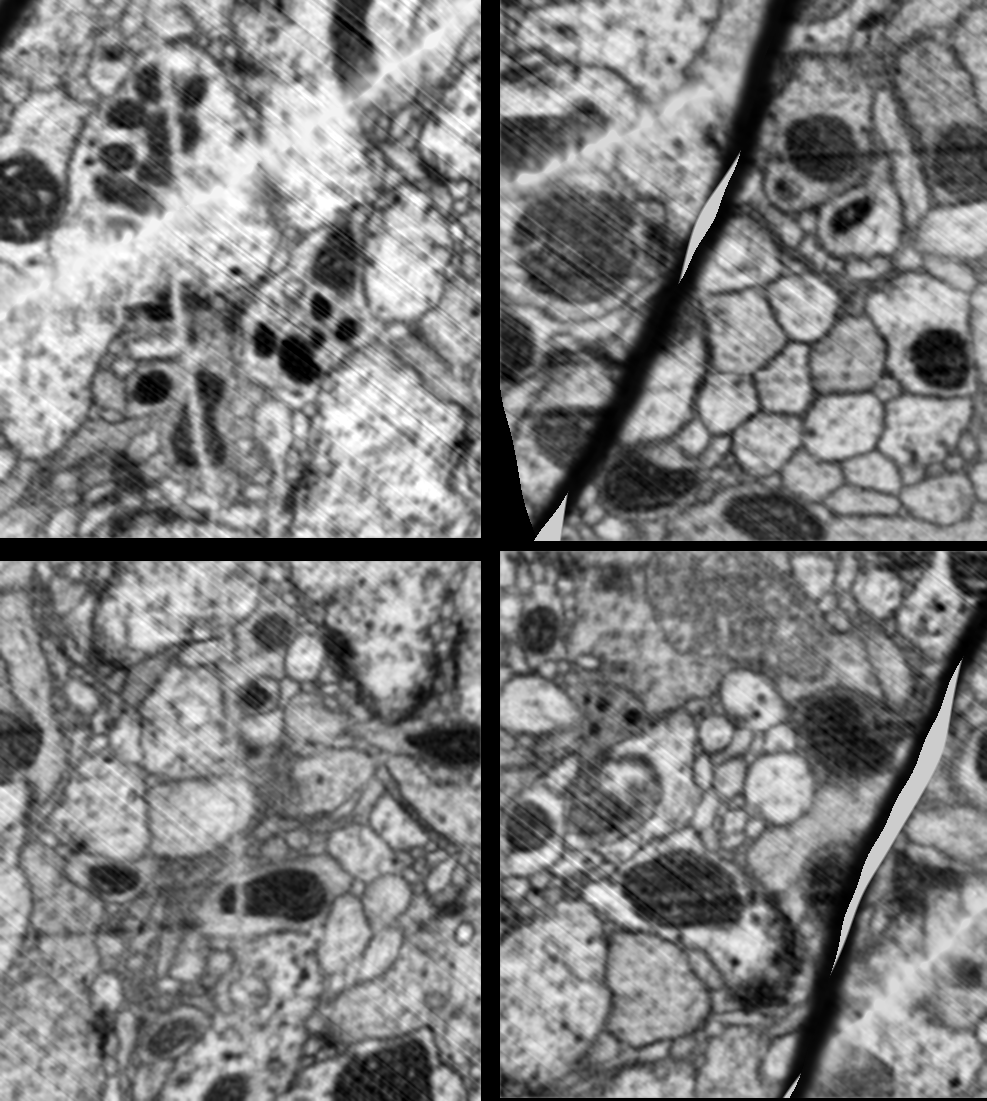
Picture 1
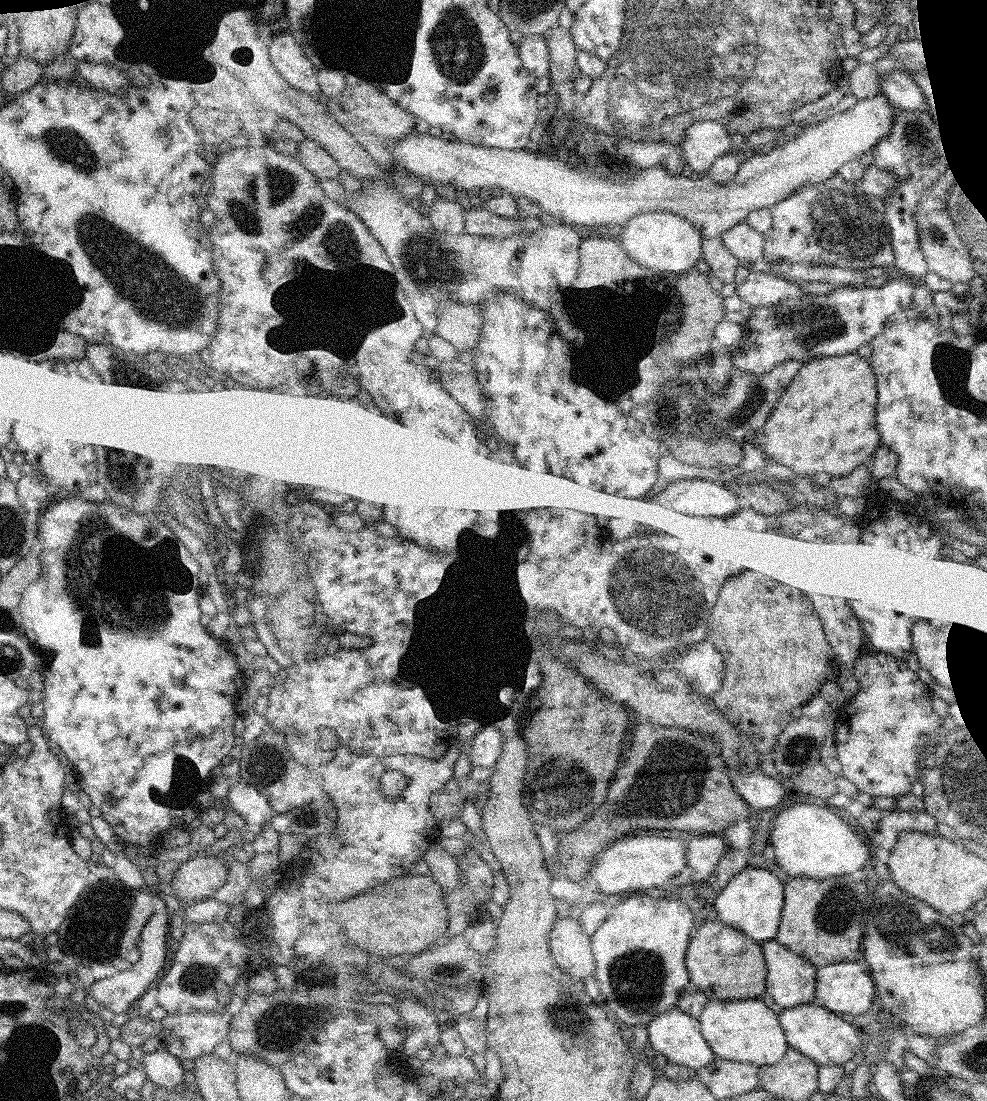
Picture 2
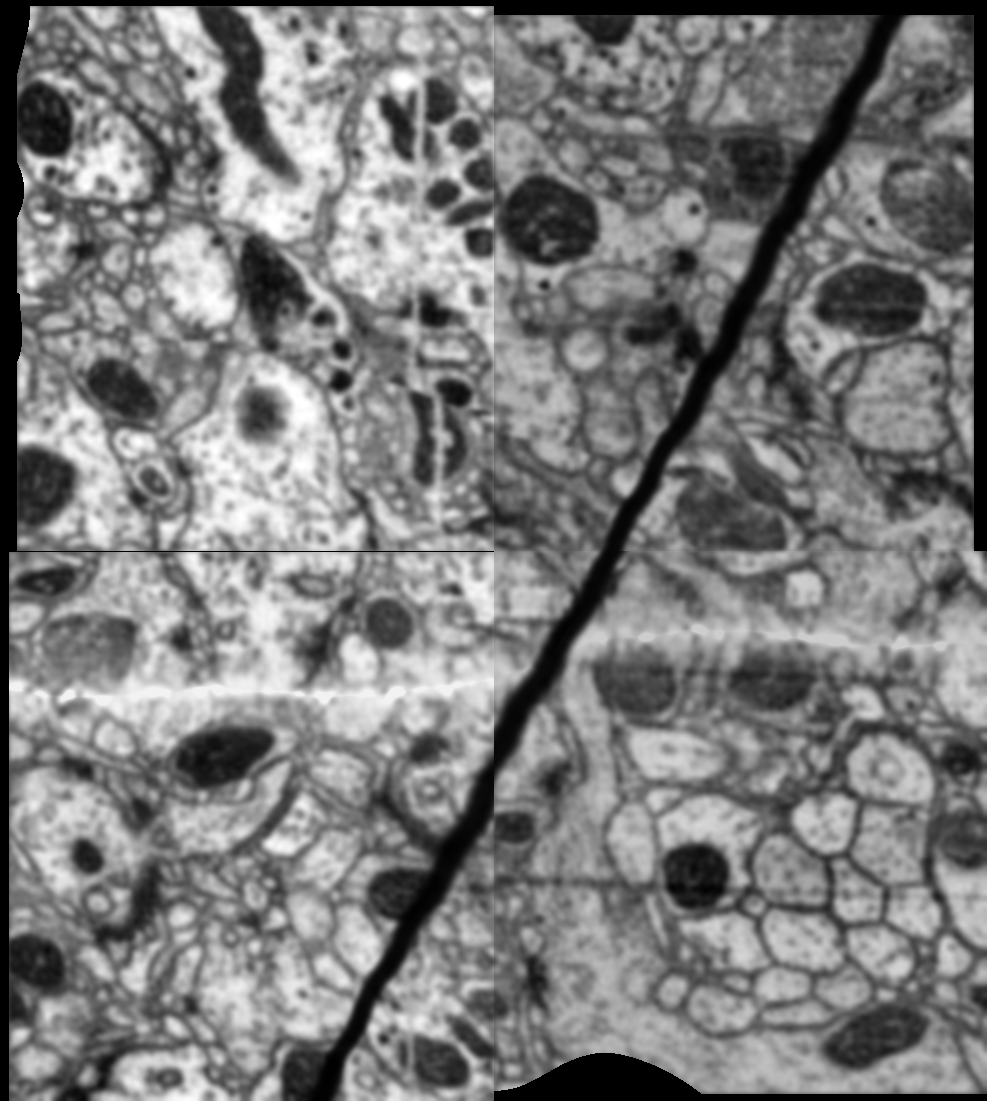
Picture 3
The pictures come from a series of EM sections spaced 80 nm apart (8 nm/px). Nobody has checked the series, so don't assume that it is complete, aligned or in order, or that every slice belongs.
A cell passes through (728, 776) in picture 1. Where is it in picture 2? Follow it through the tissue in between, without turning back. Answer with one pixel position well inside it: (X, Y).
(743, 240)

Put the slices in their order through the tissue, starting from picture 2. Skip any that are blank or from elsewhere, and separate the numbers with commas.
2, 3, 1

